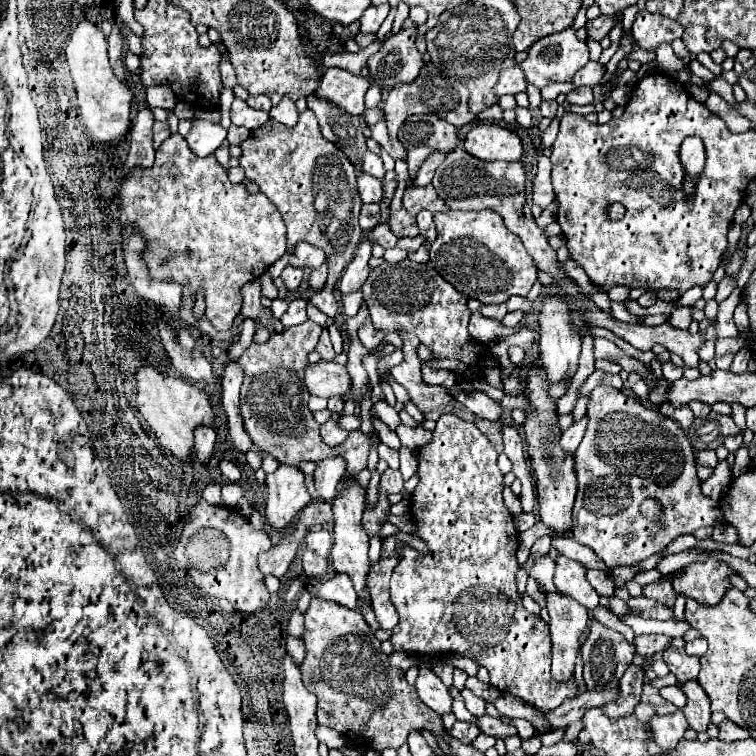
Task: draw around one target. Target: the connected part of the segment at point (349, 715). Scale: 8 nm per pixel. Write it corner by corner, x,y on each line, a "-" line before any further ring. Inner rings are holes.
313,597
305,613
303,641
305,641
305,659
301,663
303,683
319,699
317,705
319,725
339,731
349,743
353,743
353,747
373,749
377,753
389,747
399,749
407,741
407,735
419,729
429,729
435,733
437,739
441,739
445,731
441,717
437,713
431,713
431,709
423,705
423,701
419,701
419,695
415,693
415,687
407,683
405,673
389,665
387,655
383,655
381,651
381,641
375,639
371,627
365,623
359,611
343,609
331,601

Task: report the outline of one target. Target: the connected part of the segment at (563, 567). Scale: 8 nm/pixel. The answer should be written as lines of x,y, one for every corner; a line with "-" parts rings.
559,555
555,569
555,587
559,589
559,593
573,597
588,611
593,611
599,605
600,596
585,579
585,571
587,569
581,563

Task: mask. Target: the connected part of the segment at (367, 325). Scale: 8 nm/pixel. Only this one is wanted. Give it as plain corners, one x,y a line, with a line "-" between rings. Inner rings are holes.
365,319
365,323
359,327
359,341
361,341
367,349
378,346
382,341
382,337
384,337
384,333
377,333
369,319

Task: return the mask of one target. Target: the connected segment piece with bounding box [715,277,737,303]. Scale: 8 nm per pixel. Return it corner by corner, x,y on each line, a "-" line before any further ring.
723,277
723,279
721,279
721,283
717,285
715,301
717,301
717,303
721,303
723,299
727,299
727,297
729,297
729,293
731,293
735,287
737,287
737,285
735,285
735,281
733,281
731,277

